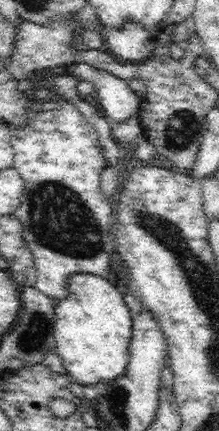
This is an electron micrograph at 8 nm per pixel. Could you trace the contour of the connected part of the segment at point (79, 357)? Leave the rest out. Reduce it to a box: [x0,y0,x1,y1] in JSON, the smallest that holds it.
[54,273,132,385]

